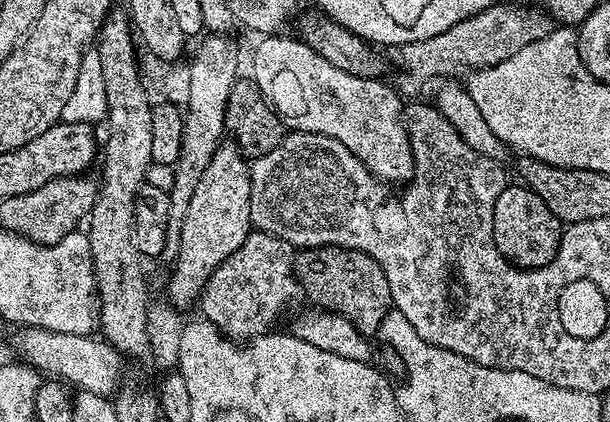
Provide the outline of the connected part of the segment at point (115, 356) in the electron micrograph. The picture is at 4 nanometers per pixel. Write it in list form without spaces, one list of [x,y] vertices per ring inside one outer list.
[[[28,326],[20,327],[18,332],[18,355],[20,352],[23,355],[20,357],[40,373],[58,378],[74,386],[79,392],[92,392],[98,396],[110,397],[120,387],[119,379],[123,376],[125,360],[108,340],[96,338],[94,335],[61,334]]]

